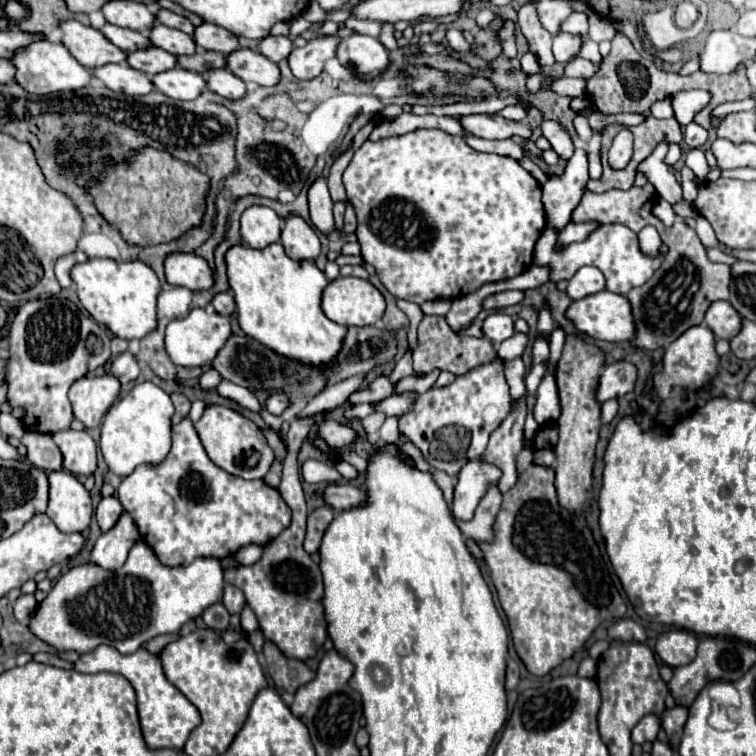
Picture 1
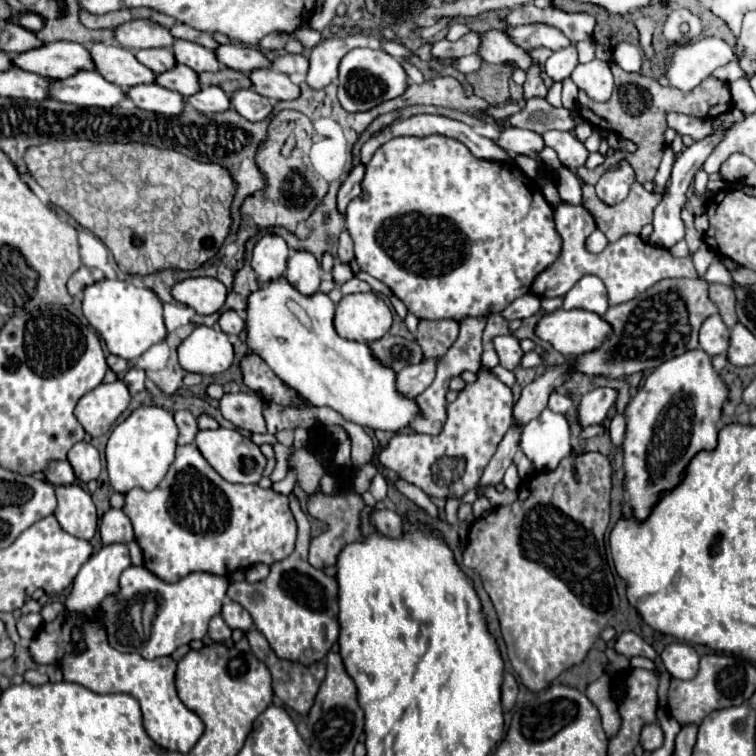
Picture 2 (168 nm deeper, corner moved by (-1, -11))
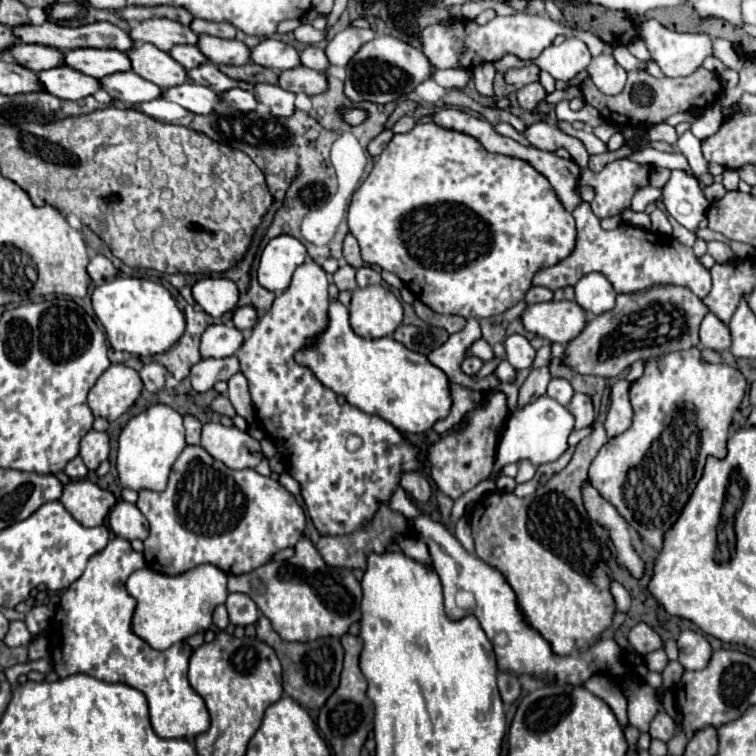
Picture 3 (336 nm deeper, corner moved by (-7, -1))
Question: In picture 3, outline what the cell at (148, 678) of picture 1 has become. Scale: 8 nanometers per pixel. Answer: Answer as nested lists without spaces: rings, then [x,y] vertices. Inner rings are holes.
[[[114,537],[108,545],[90,557],[86,571],[80,579],[76,579],[60,597],[60,607],[54,617],[54,627],[50,631],[50,651],[54,659],[54,669],[60,677],[70,677],[76,673],[86,673],[90,677],[108,681],[108,683],[126,683],[138,691],[142,691],[148,699],[150,707],[150,723],[156,735],[160,737],[180,737],[186,741],[194,741],[196,735],[204,733],[210,727],[210,715],[202,701],[202,697],[190,687],[186,671],[190,659],[190,647],[184,643],[176,643],[164,653],[146,645],[140,637],[130,631],[130,617],[134,613],[134,597],[126,591],[126,577],[146,567],[144,555],[134,551],[130,541],[122,537]]]

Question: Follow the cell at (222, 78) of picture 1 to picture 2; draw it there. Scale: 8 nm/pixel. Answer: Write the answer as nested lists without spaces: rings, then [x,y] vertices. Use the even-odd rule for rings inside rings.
[[[240,89],[232,95],[232,107],[248,121],[264,121],[272,115],[274,103],[252,89]]]

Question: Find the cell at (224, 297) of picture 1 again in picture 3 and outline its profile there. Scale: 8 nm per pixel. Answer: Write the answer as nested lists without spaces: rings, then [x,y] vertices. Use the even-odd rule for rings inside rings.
[[[238,307],[232,315],[232,321],[234,321],[236,329],[240,329],[240,331],[252,329],[256,323],[256,309],[254,307]]]

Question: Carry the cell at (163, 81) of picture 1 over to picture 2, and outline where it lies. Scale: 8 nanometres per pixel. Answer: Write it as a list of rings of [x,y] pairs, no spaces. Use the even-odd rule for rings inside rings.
[[[202,87],[196,95],[186,97],[186,103],[202,113],[220,113],[230,109],[230,95],[226,95],[220,87]]]

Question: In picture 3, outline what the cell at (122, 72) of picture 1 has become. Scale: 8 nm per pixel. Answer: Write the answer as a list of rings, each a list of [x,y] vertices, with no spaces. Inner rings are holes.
[[[182,83],[176,87],[168,87],[162,91],[162,97],[166,101],[178,103],[190,113],[200,113],[200,115],[212,113],[214,105],[218,103],[218,93],[196,83]]]

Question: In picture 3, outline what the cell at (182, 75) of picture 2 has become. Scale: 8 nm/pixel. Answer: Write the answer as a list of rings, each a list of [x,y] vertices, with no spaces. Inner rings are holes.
[[[202,63],[194,69],[188,69],[188,77],[198,83],[198,85],[204,85],[208,89],[214,89],[216,93],[222,93],[226,89],[232,89],[232,87],[242,87],[242,89],[252,89],[252,85],[248,83],[242,83],[242,81],[232,81],[228,79],[214,63]]]

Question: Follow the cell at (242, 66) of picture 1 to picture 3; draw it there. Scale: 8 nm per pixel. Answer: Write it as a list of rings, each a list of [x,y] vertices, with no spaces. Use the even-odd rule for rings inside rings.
[[[298,65],[294,69],[286,69],[278,73],[278,85],[292,93],[306,93],[306,95],[318,95],[326,91],[326,75],[306,69],[304,65]]]

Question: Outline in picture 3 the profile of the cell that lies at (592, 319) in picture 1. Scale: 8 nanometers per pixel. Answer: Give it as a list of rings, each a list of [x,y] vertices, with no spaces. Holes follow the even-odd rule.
[[[548,301],[528,305],[522,323],[534,335],[566,345],[584,331],[588,317],[576,301]]]

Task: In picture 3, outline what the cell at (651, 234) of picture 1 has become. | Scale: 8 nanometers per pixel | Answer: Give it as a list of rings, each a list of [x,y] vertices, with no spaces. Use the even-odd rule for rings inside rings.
[[[656,209],[654,213],[650,213],[650,217],[652,217],[652,231],[654,233],[666,233],[666,235],[672,233],[672,225],[670,225],[668,215],[664,211]]]

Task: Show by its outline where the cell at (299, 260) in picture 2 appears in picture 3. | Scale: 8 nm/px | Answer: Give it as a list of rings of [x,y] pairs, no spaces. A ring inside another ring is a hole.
[[[306,257],[306,261],[294,271],[288,289],[274,299],[272,309],[256,323],[256,327],[238,349],[236,357],[240,361],[240,371],[248,379],[260,425],[272,439],[282,439],[290,451],[290,461],[286,461],[286,469],[302,485],[302,497],[316,529],[320,531],[320,535],[342,535],[366,525],[366,521],[370,521],[370,517],[376,513],[378,501],[388,501],[390,493],[400,481],[400,471],[420,469],[420,461],[418,449],[414,449],[396,427],[376,415],[360,413],[356,407],[342,407],[334,391],[326,389],[310,373],[310,369],[300,367],[294,361],[294,353],[306,343],[314,341],[314,337],[326,327],[328,301],[330,297],[326,271],[310,257]],[[350,435],[358,435],[362,439],[362,447],[358,447],[356,451],[346,449],[346,439]]]

